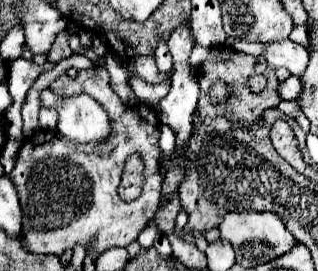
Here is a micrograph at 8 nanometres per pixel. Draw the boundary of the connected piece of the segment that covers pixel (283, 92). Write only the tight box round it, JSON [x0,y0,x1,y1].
[279,75,301,101]

